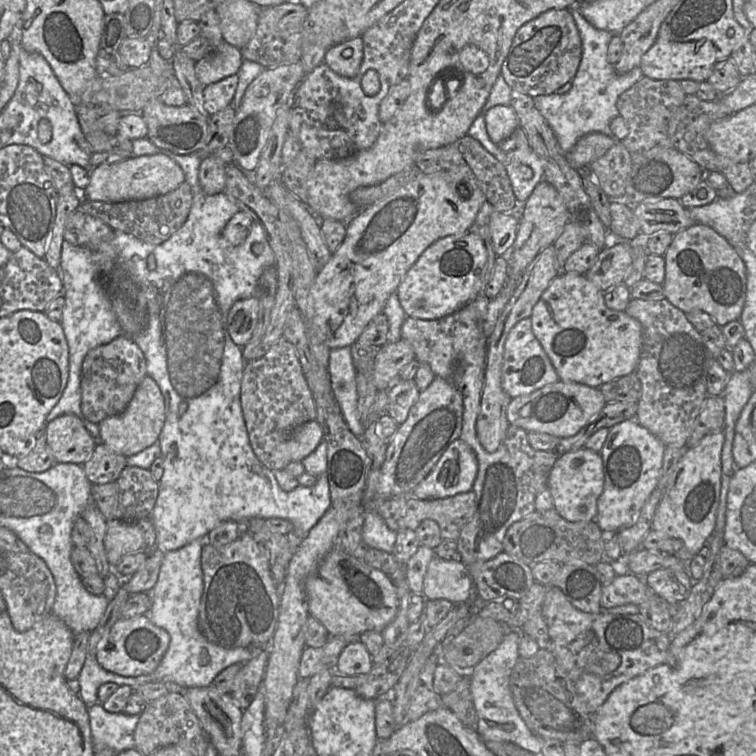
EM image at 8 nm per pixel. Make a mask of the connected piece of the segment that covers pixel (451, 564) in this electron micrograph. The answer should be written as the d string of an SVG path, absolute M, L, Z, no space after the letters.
M435 556L427 567L422 596L426 600L446 599L454 604L468 603L476 595L466 564Z

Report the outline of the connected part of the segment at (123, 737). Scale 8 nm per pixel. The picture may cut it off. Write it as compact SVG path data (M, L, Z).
M101 704L88 707L95 751L111 748L115 753L134 748L134 731L140 715L111 713Z

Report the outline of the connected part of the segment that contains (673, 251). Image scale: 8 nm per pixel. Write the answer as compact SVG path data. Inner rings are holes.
M694 224L673 234L663 258L664 299L686 314L695 310L706 312L720 327L739 321L747 294L746 266L724 237L706 225Z

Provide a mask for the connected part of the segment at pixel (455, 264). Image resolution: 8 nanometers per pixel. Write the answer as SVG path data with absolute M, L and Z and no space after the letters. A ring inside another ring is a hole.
M476 231L450 235L430 245L407 271L396 289L408 317L435 320L458 311L481 293L487 263L487 249Z

